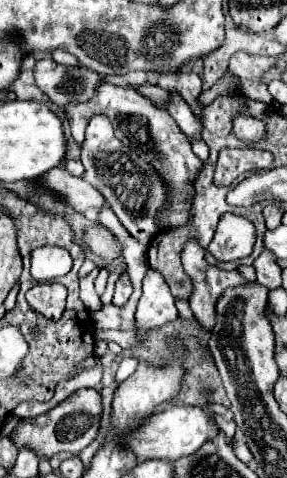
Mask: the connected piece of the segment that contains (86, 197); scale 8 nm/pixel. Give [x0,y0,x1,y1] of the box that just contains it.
[43,168,107,220]

